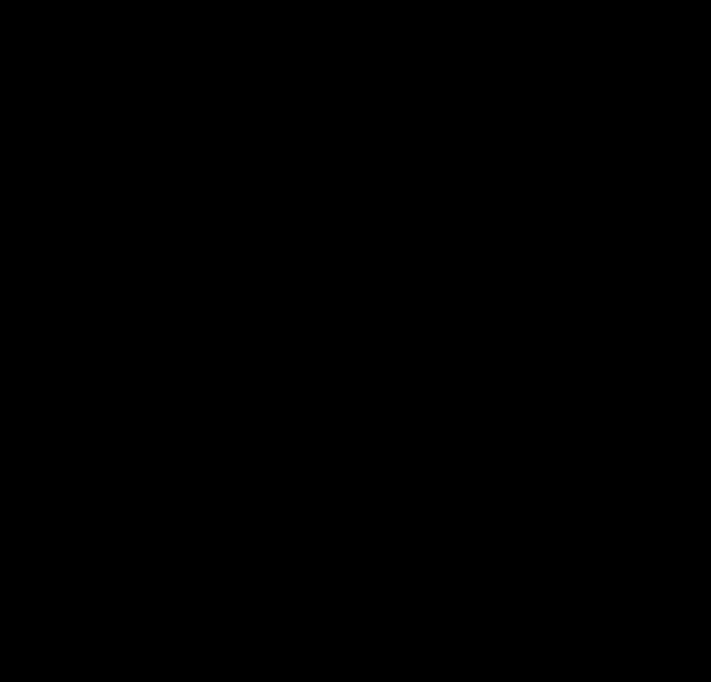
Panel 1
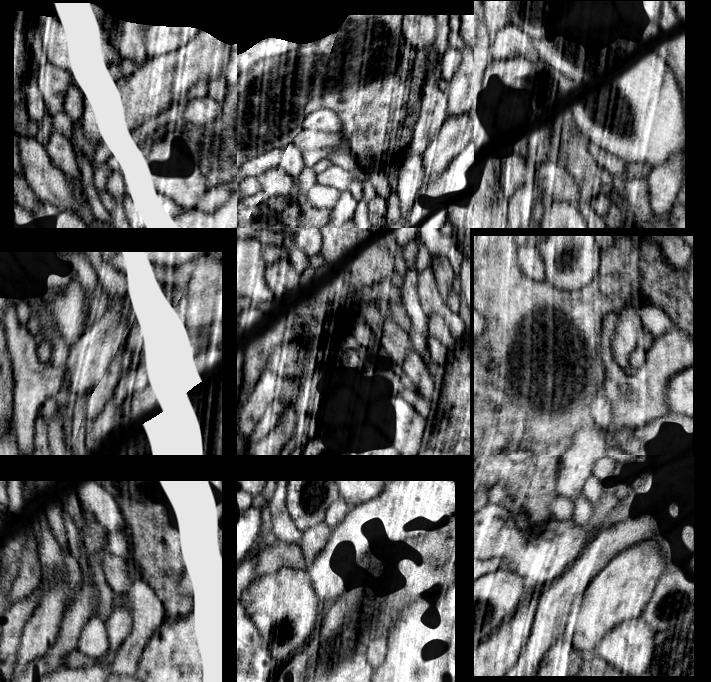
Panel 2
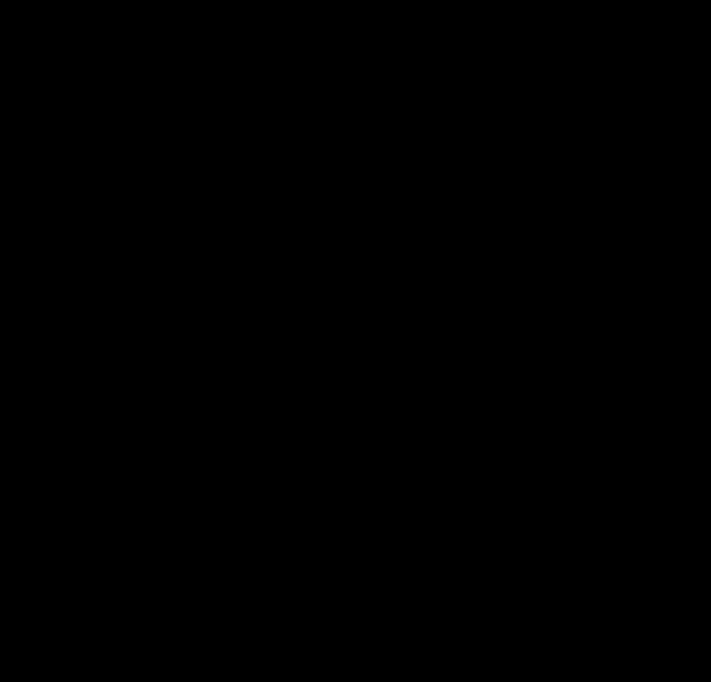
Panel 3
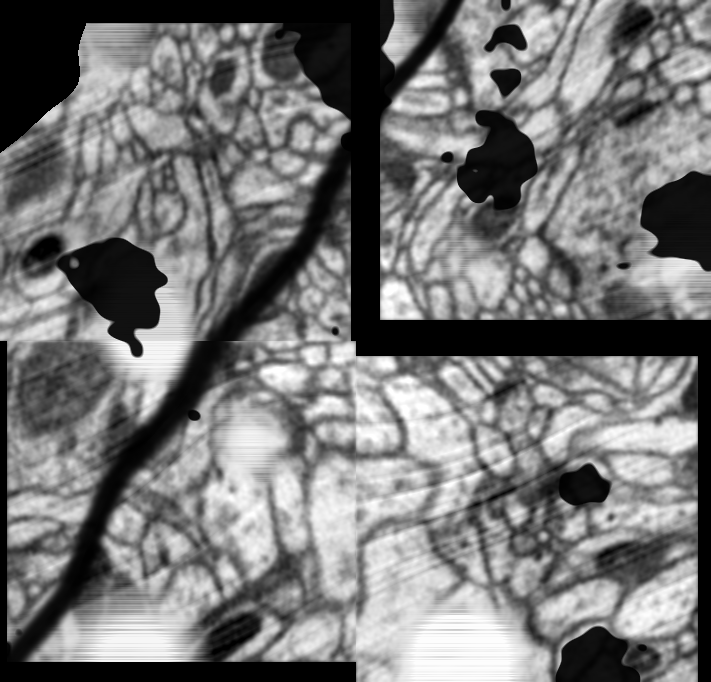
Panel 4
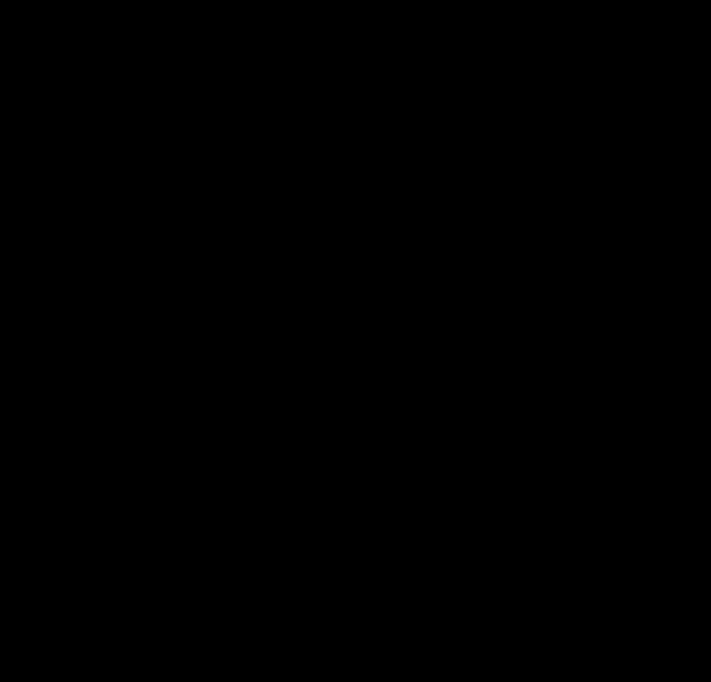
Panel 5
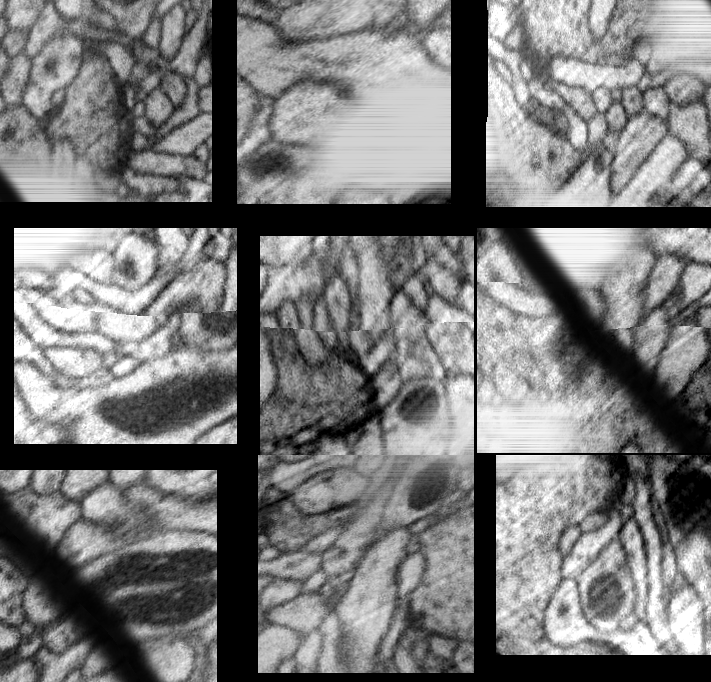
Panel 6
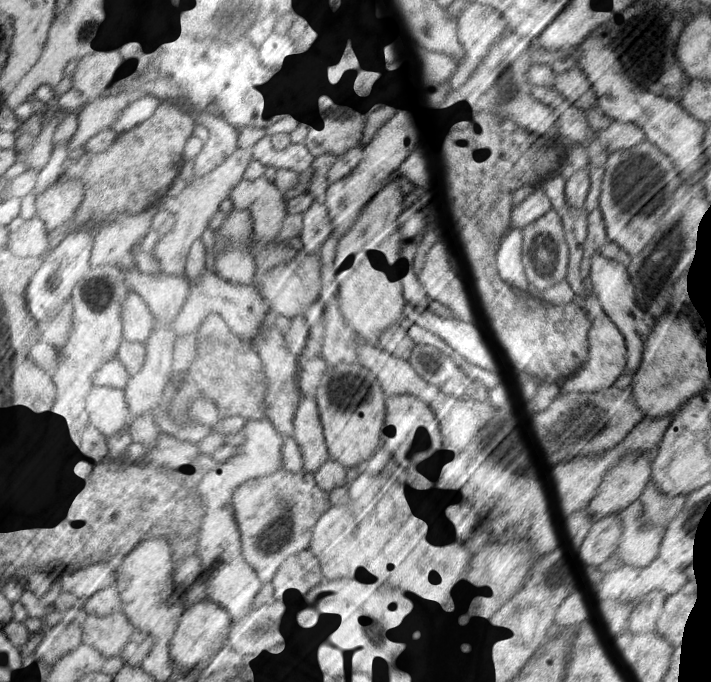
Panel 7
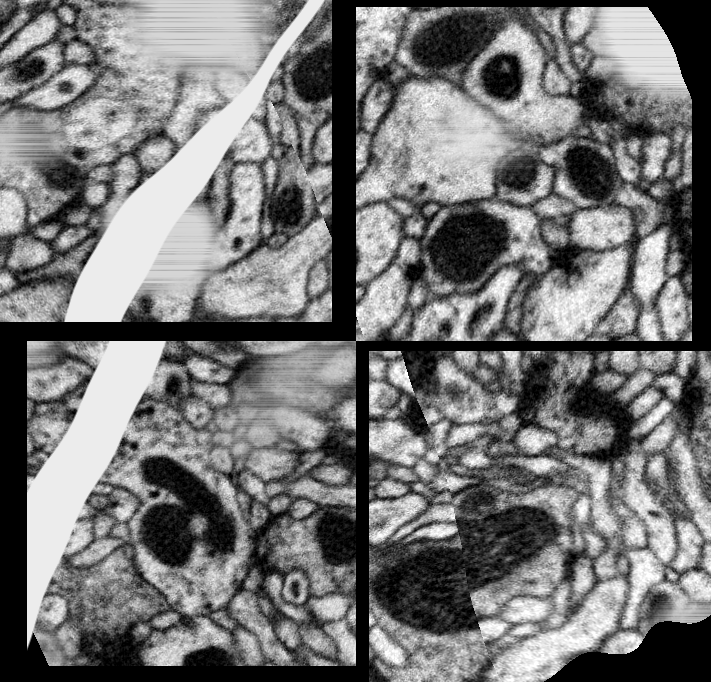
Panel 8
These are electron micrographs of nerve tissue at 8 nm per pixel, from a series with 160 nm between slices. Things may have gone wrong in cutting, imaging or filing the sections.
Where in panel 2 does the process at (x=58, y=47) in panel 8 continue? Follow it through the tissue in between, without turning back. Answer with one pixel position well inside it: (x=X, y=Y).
(x=573, y=254)

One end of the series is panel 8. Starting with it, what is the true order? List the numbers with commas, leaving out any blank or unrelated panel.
8, 7, 6, 4, 2

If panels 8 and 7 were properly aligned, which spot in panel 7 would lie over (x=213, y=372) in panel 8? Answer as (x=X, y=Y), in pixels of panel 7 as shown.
(x=331, y=170)

